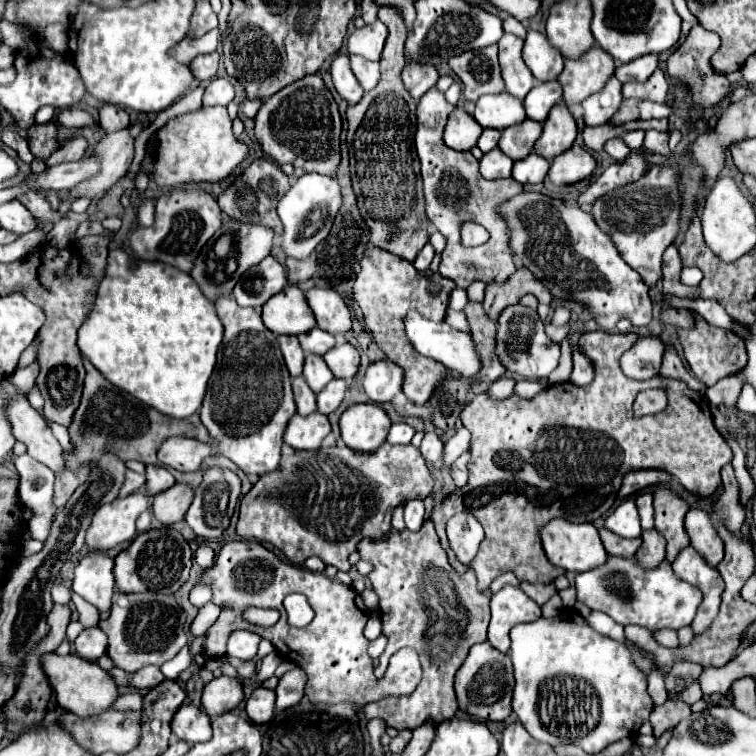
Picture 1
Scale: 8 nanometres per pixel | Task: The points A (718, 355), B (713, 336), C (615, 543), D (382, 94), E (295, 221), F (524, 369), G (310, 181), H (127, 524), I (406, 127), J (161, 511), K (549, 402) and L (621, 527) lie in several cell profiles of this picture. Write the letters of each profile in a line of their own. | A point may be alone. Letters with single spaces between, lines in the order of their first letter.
A B
C
D I
E G
F
H
J
K
L

